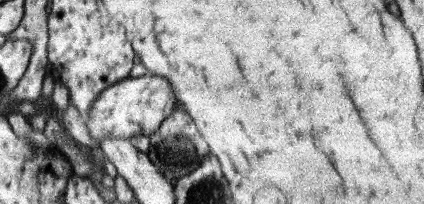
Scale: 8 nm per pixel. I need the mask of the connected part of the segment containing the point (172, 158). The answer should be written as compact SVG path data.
M176 107L176 110L160 124L158 131L150 135L150 149L147 154L152 163L170 181L176 183L184 174L198 168L210 150L189 114L182 107Z

